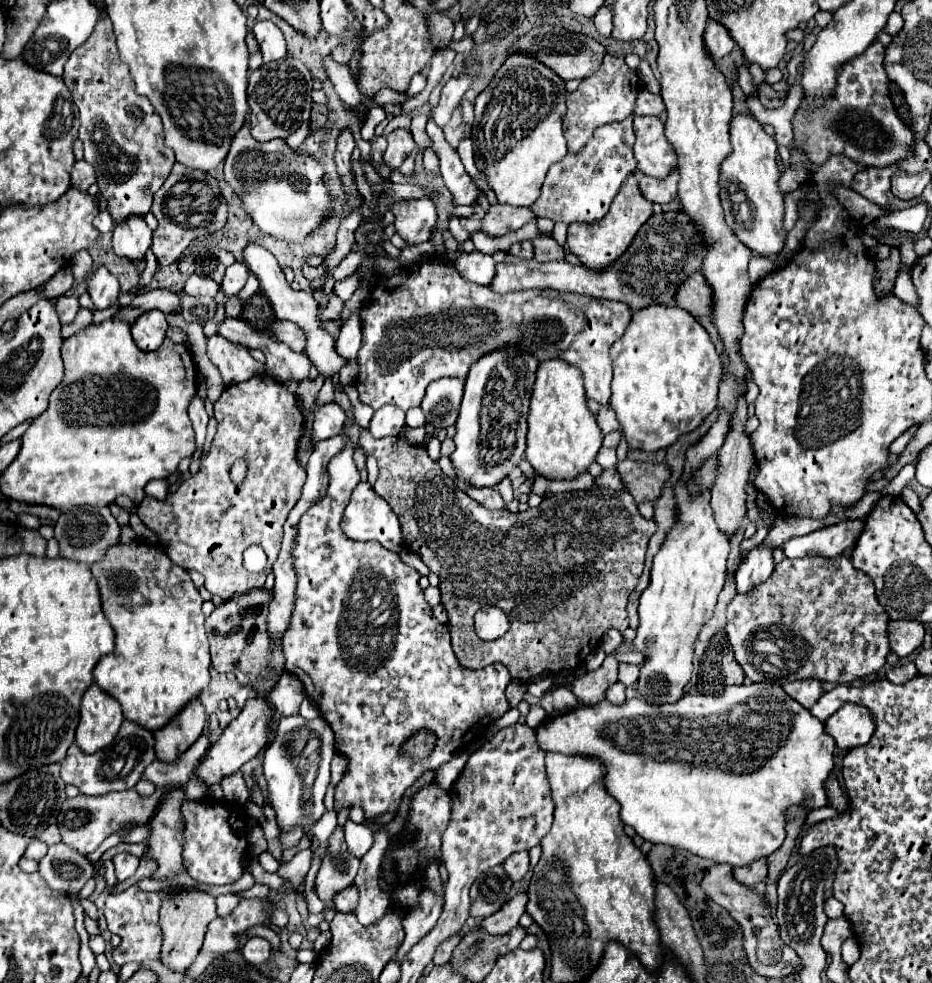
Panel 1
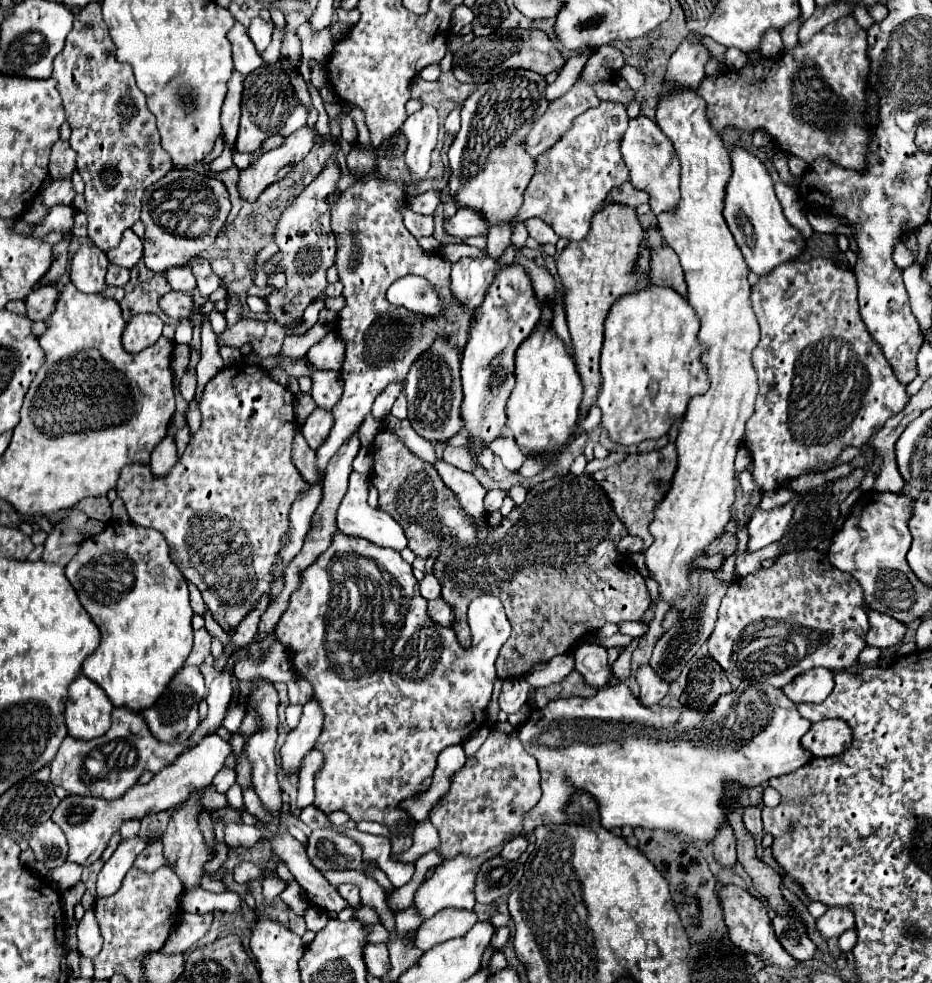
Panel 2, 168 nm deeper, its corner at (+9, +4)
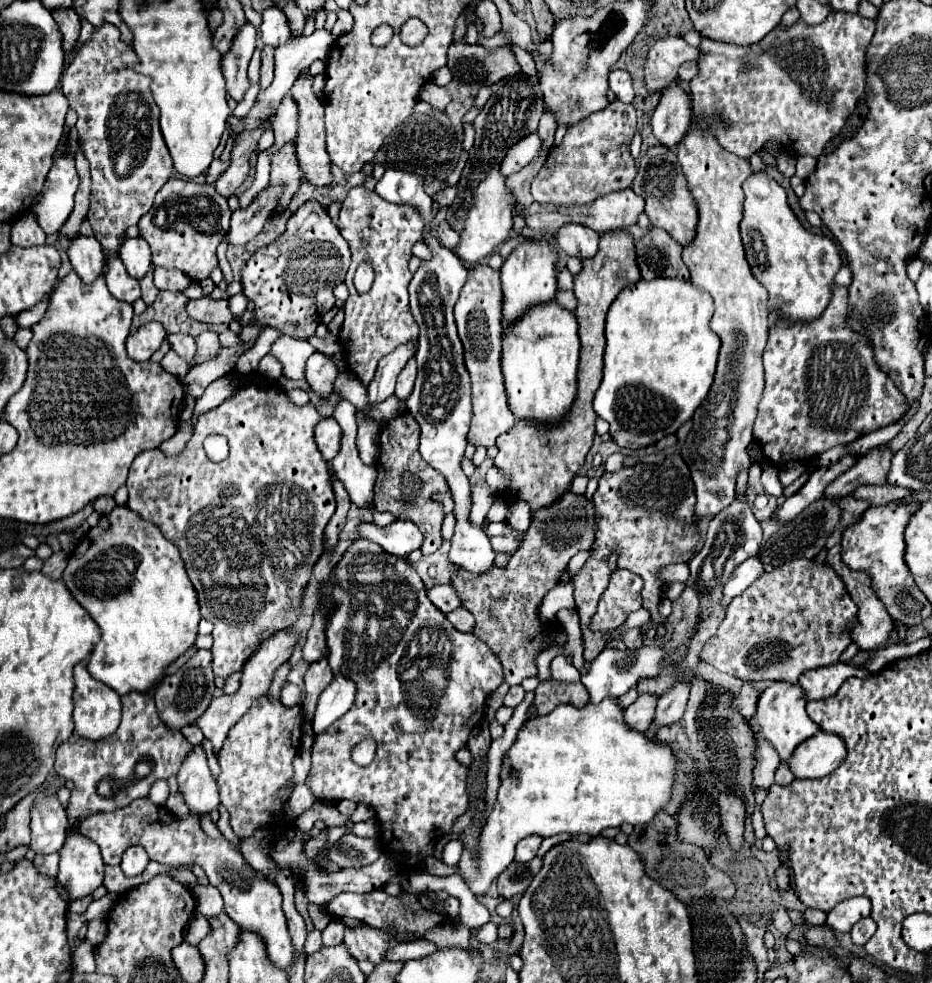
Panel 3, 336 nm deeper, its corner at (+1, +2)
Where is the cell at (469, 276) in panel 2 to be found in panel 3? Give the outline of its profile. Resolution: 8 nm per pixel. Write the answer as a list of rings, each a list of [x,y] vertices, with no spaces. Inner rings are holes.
[[[476,263],[468,267],[468,279],[460,291],[460,299],[454,307],[454,317],[458,325],[458,335],[464,345],[466,369],[472,377],[472,407],[474,417],[468,433],[468,441],[474,445],[492,447],[496,439],[506,433],[516,421],[506,403],[504,379],[500,369],[500,321],[502,321],[502,291],[500,291],[500,271],[486,263]]]

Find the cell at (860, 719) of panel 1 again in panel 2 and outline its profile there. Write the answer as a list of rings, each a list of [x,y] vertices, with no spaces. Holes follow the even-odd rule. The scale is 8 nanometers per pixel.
[[[824,719],[812,723],[800,743],[812,757],[836,757],[850,747],[850,727],[840,719]]]

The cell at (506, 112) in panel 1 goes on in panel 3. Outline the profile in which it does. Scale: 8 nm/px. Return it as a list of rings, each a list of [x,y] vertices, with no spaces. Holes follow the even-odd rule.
[[[524,73],[506,77],[492,85],[492,95],[484,109],[472,121],[476,131],[474,147],[468,151],[470,157],[458,181],[458,195],[454,203],[446,209],[446,221],[462,237],[460,245],[454,249],[462,261],[478,263],[486,255],[494,253],[512,231],[512,215],[516,205],[516,195],[506,187],[506,177],[500,173],[502,159],[510,145],[518,143],[530,133],[536,133],[540,115],[544,113],[542,91],[538,87],[538,77],[528,77]]]

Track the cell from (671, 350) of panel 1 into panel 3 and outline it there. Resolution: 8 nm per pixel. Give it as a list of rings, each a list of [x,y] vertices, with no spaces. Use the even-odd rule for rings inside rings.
[[[658,277],[654,281],[640,279],[638,283],[622,289],[620,295],[614,299],[614,303],[612,303],[612,307],[608,311],[608,317],[606,317],[604,377],[602,377],[600,389],[594,395],[594,411],[596,411],[598,417],[602,417],[604,421],[610,423],[610,435],[618,443],[618,447],[624,447],[624,449],[648,447],[648,445],[660,441],[662,437],[676,433],[680,429],[680,425],[684,425],[688,419],[692,419],[694,411],[702,405],[702,401],[706,399],[706,395],[710,393],[710,387],[714,383],[714,373],[716,373],[716,363],[718,363],[718,351],[720,351],[720,339],[718,339],[718,335],[708,325],[712,313],[714,313],[714,305],[712,305],[712,299],[710,299],[710,295],[706,291],[696,289],[692,283],[678,281],[678,279],[666,279],[666,277]]]

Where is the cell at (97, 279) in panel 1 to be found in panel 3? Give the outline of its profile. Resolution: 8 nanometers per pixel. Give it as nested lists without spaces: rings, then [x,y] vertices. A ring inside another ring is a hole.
[[[78,235],[76,239],[72,239],[68,257],[74,271],[84,283],[94,283],[94,279],[98,279],[98,275],[102,273],[104,261],[106,261],[104,249],[98,243],[98,239],[84,237],[84,235]]]

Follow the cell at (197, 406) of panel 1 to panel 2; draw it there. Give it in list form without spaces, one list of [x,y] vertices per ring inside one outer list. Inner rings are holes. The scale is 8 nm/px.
[[[184,369],[182,383],[180,383],[180,393],[186,401],[192,401],[194,393],[196,393],[196,373],[190,373],[188,369]]]

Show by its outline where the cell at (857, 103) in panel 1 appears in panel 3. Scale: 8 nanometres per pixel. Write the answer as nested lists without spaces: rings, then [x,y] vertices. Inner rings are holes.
[[[832,11],[820,25],[798,21],[788,29],[776,27],[760,43],[750,47],[736,47],[704,37],[700,45],[702,57],[698,59],[700,73],[688,85],[694,95],[694,115],[708,119],[718,143],[734,155],[748,159],[754,151],[760,151],[764,143],[776,141],[798,157],[820,157],[824,145],[840,133],[846,125],[846,117],[854,111],[864,93],[866,49],[872,41],[874,29],[876,23],[872,19]]]

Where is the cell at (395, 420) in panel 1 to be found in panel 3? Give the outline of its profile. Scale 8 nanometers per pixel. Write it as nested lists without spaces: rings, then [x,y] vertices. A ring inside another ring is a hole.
[[[410,359],[410,361],[406,363],[406,367],[402,369],[402,373],[398,375],[394,395],[396,395],[400,401],[404,401],[406,395],[410,395],[410,391],[414,389],[414,381],[416,381],[416,359]]]

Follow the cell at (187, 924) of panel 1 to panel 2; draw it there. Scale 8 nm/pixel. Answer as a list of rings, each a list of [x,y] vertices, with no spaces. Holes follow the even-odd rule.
[[[196,789],[194,793],[190,793],[190,797],[180,803],[178,807],[174,807],[174,813],[170,817],[170,823],[168,823],[168,829],[166,833],[162,835],[162,843],[164,843],[164,857],[168,859],[170,867],[176,871],[176,875],[182,879],[184,887],[190,889],[190,887],[200,887],[200,877],[204,873],[204,863],[214,859],[214,851],[208,849],[206,841],[204,841],[204,835],[198,827],[198,815],[202,811],[206,811],[204,803],[202,803],[202,791],[204,789]]]

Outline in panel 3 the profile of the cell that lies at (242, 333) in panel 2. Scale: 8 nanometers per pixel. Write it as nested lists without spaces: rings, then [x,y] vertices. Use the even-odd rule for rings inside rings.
[[[204,331],[202,335],[196,337],[196,363],[206,363],[210,359],[214,359],[214,355],[218,355],[218,351],[222,349],[220,345],[220,333],[216,331]]]

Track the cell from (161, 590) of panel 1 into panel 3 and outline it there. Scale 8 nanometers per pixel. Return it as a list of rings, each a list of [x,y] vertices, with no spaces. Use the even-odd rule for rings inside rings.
[[[116,507],[86,533],[70,555],[62,581],[102,629],[102,641],[88,659],[88,671],[92,679],[106,683],[110,689],[118,691],[118,695],[130,691],[150,693],[164,677],[166,667],[184,655],[196,641],[200,621],[198,597],[186,575],[178,547],[164,539],[154,523],[144,521],[128,507]]]

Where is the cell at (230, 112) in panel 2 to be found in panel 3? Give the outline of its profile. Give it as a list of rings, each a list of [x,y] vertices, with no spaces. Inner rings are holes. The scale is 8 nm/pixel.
[[[246,23],[238,37],[234,39],[234,45],[228,53],[224,53],[222,57],[222,71],[224,71],[224,77],[226,77],[226,89],[228,89],[228,95],[240,103],[250,87],[250,81],[248,81],[248,63],[250,63],[250,57],[256,49],[256,29],[254,25]]]

